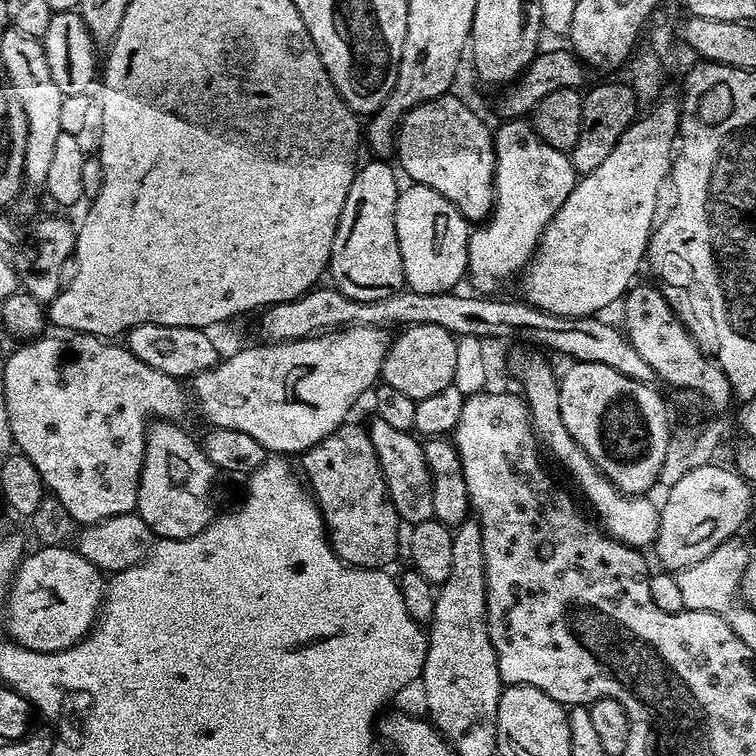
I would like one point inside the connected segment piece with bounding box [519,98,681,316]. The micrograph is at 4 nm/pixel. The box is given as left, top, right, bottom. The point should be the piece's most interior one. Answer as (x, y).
(589, 253)

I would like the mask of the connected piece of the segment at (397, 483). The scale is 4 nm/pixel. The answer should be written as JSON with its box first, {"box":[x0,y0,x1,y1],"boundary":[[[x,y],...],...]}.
{"box":[367,418,433,526],"boundary":[[[378,418],[373,419],[373,424],[367,425],[367,430],[388,487],[388,496],[400,515],[401,521],[405,525],[411,526],[433,519],[432,472],[426,462],[423,443],[412,432],[394,430],[394,426],[390,426]]]}

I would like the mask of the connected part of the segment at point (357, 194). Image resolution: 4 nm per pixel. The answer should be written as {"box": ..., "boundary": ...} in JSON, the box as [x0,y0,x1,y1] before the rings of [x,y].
{"box":[327,158,406,302],"boundary":[[[372,158],[369,164],[361,163],[357,167],[354,182],[350,182],[350,194],[346,194],[346,202],[338,218],[338,230],[334,234],[334,246],[328,259],[327,275],[332,276],[331,287],[336,288],[346,298],[358,302],[385,300],[405,291],[406,288],[402,254],[398,250],[398,234],[394,226],[394,210],[402,188],[401,185],[396,185],[397,169],[392,169],[388,163],[389,161],[384,158]]]}

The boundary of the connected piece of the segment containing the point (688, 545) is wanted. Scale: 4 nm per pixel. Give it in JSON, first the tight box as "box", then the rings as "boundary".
{"box":[654,462,753,570],"boundary":[[[719,462],[690,470],[670,489],[664,504],[659,505],[660,525],[654,551],[668,570],[692,567],[718,546],[740,532],[752,508],[753,485],[739,476],[731,467],[723,468]]]}

